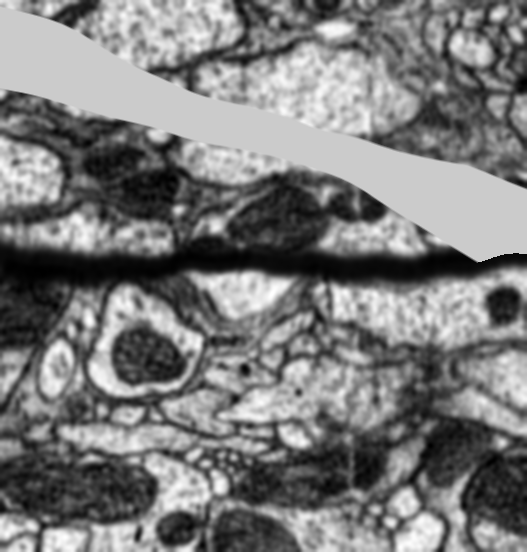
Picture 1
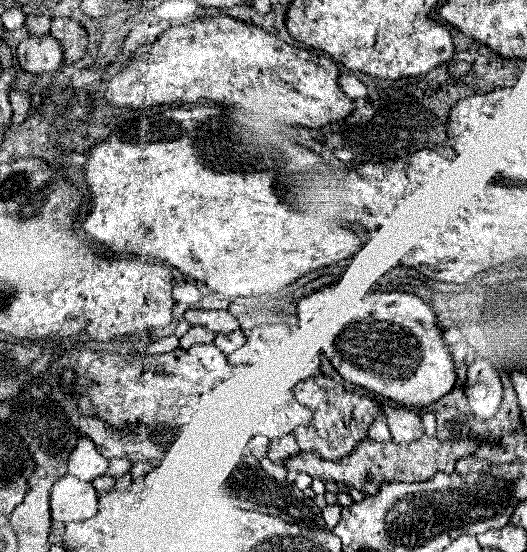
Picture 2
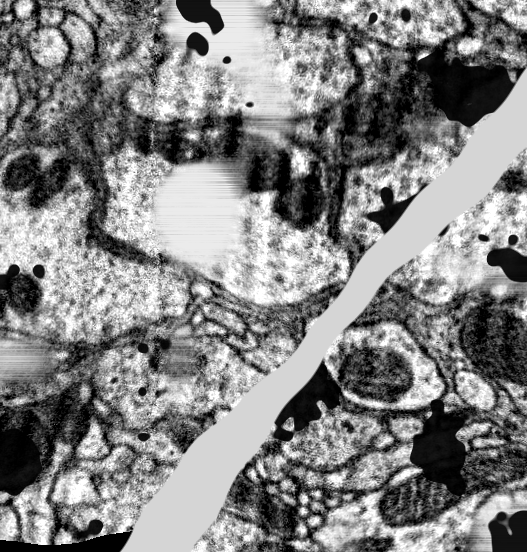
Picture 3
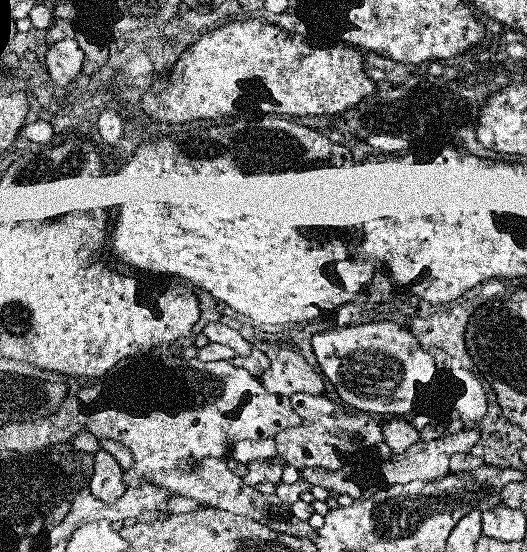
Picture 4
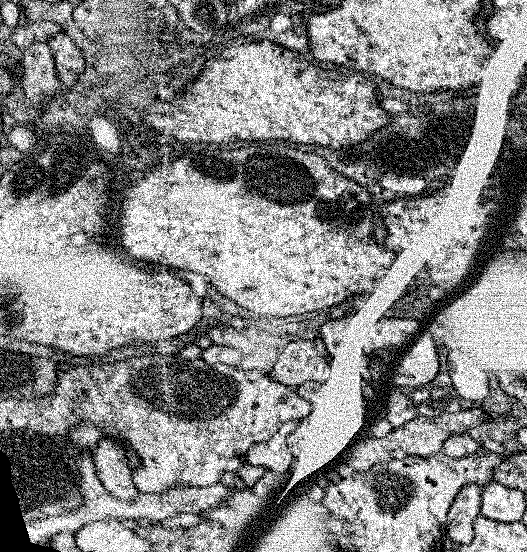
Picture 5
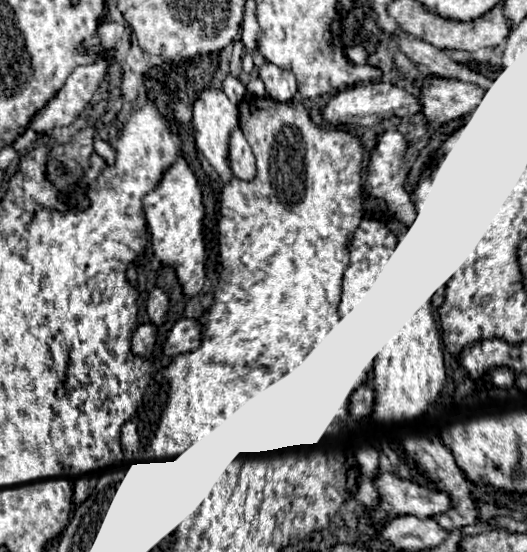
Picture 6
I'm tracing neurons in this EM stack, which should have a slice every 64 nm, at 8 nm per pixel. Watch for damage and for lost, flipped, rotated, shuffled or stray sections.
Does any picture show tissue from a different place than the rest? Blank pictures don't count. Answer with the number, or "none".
6

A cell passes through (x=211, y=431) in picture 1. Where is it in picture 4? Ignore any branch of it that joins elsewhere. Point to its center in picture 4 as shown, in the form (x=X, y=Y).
(x=331, y=438)

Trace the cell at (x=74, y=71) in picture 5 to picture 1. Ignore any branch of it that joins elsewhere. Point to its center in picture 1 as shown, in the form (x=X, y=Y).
(x=437, y=30)

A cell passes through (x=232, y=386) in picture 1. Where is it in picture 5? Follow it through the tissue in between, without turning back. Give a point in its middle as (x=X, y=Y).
(x=300, y=362)

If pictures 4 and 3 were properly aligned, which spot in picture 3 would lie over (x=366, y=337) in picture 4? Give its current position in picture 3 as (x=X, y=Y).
(x=371, y=338)

